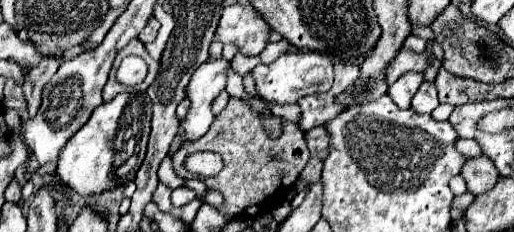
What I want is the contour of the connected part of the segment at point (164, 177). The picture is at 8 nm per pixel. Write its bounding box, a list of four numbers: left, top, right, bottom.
[159,156,183,188]

